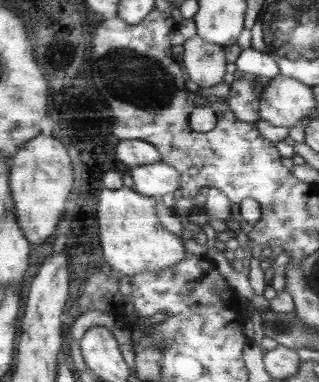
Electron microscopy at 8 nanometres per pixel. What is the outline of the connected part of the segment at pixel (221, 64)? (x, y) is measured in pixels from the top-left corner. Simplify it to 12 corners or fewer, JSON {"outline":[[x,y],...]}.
{"outline":[[190,34],[180,48],[189,79],[217,85],[225,75],[223,46]]}

